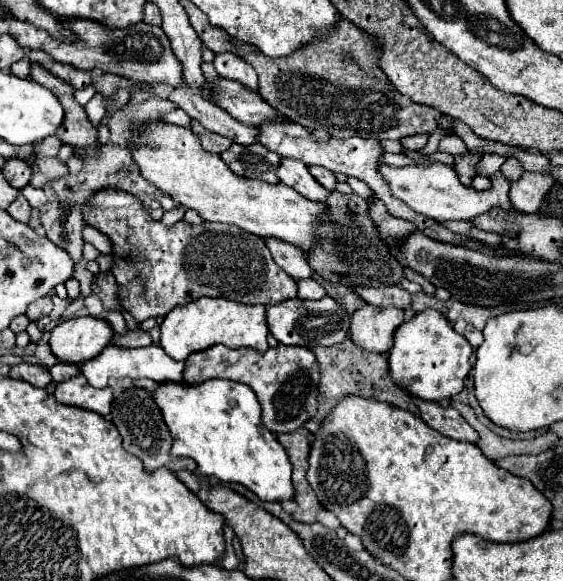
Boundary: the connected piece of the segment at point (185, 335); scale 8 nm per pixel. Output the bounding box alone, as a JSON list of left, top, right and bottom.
[160,297,268,361]

